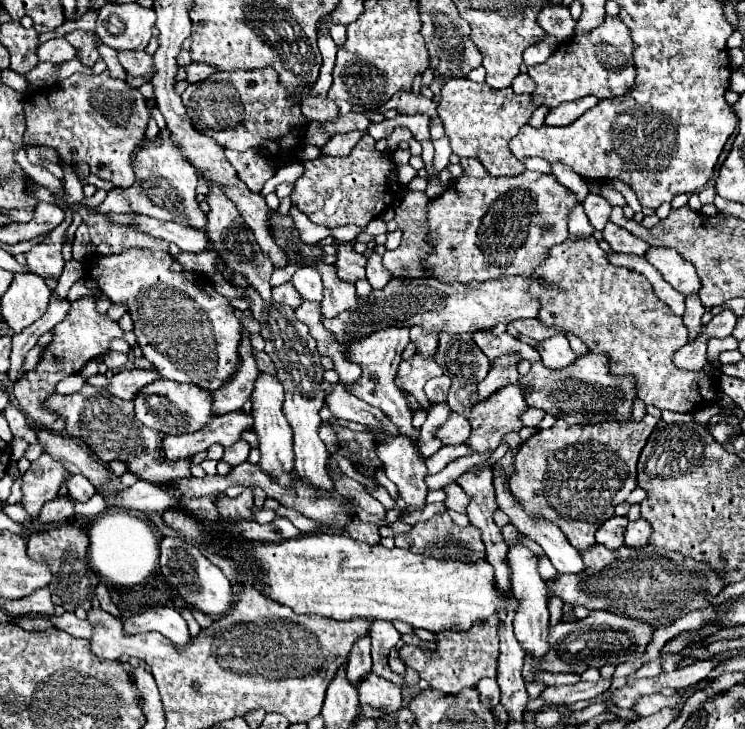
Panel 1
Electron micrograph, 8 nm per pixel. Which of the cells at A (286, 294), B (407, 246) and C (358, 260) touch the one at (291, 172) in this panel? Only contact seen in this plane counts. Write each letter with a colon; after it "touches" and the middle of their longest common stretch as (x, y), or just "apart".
A: apart
B: apart
C: apart

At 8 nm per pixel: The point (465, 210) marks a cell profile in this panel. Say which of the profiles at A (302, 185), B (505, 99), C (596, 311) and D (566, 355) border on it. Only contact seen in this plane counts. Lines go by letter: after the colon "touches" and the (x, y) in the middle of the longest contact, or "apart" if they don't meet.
A: apart
B: touches (488, 170)
C: touches (547, 254)
D: apart

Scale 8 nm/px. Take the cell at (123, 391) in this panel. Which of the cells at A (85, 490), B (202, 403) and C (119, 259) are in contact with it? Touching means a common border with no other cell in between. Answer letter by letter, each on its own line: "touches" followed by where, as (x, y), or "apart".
A: apart
B: touches (145, 386)
C: touches (157, 371)

